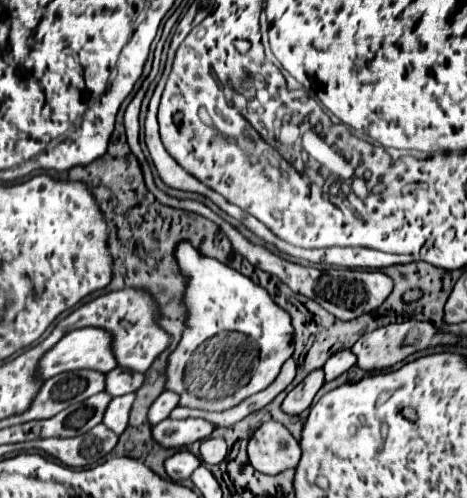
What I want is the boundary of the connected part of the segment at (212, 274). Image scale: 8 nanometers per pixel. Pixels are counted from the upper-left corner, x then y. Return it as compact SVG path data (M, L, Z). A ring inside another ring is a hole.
M180 242L174 254L182 274L188 278L184 296L184 302L188 306L188 320L184 338L168 360L166 390L180 394L180 406L184 404L190 408L222 412L240 404L244 398L268 388L274 382L282 364L294 352L294 328L290 324L290 316L268 296L268 292L256 286L238 270L232 270L230 266L224 266L214 258L202 256L190 242Z

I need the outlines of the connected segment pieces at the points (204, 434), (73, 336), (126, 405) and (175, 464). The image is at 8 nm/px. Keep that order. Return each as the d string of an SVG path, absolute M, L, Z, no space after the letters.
M186 418L186 420L162 420L152 428L152 434L156 436L156 442L160 442L164 448L182 448L190 446L198 440L208 438L214 432L214 424L202 418Z
M80 328L80 330L68 332L48 354L44 354L44 358L40 360L38 376L46 380L60 372L70 372L70 370L80 370L80 368L100 370L106 374L118 366L118 362L114 358L112 342L114 342L114 336L104 328Z
M126 394L126 396L118 396L110 402L106 414L104 414L104 424L114 430L116 434L122 434L128 426L128 418L130 418L130 410L132 404L136 400L136 394Z
M180 450L174 456L166 460L166 472L174 482L182 482L192 476L192 472L202 464L198 456L194 456L190 450Z

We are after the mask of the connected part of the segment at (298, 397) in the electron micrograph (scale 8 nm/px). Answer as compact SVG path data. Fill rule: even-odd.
M322 368L312 370L294 390L288 392L288 396L282 402L282 410L290 416L304 412L312 404L316 392L322 388L322 384L324 384L324 370Z

